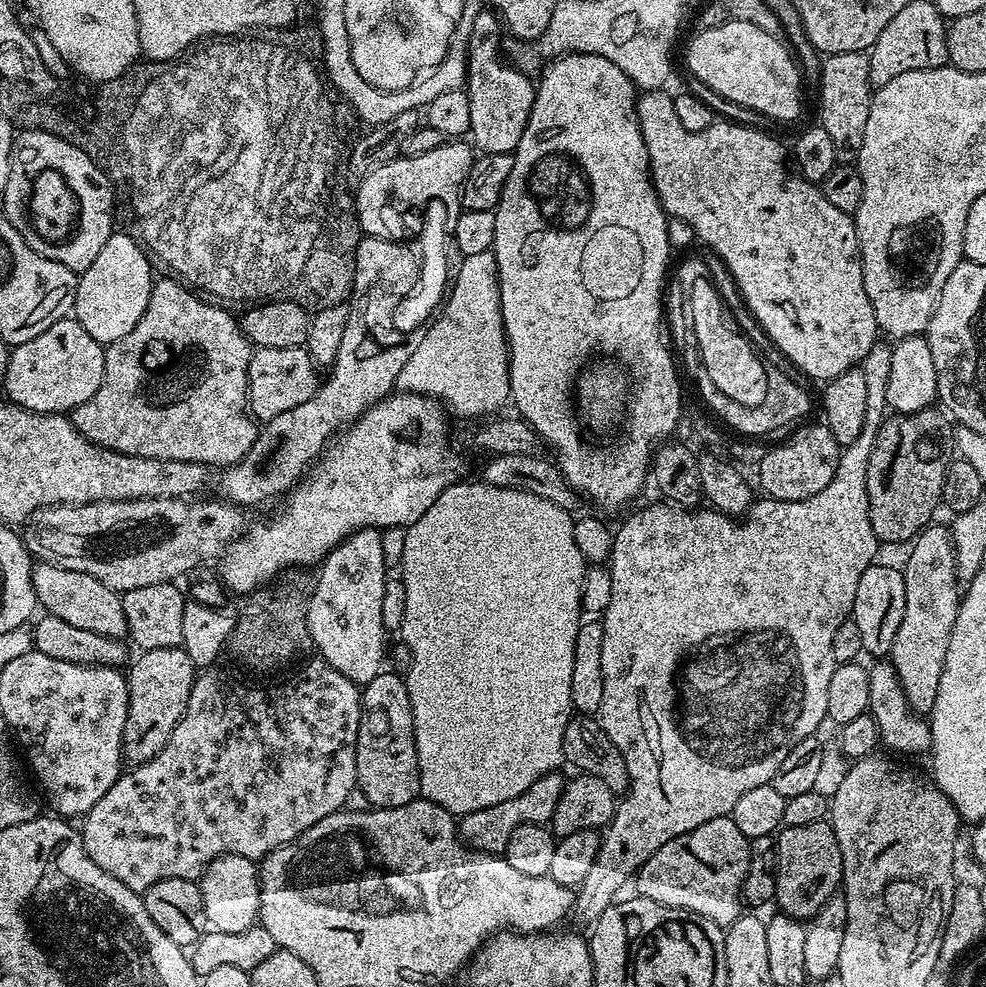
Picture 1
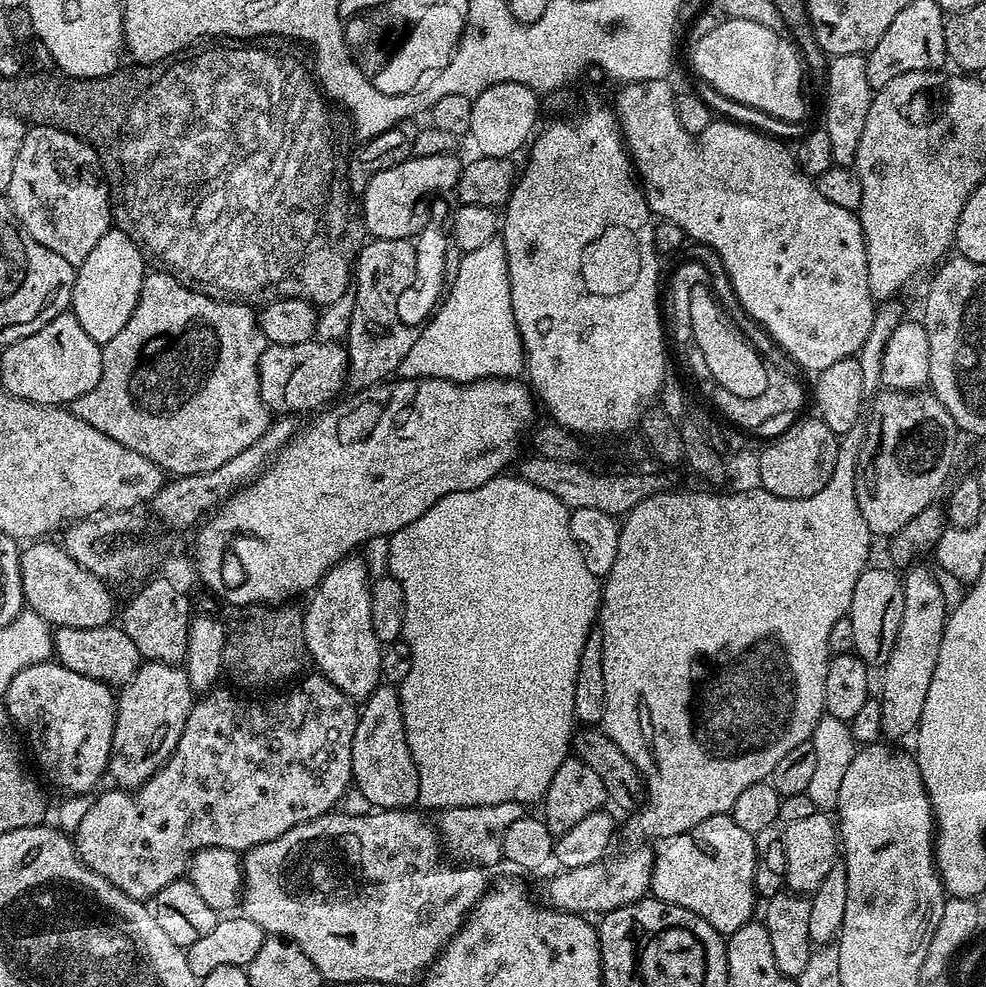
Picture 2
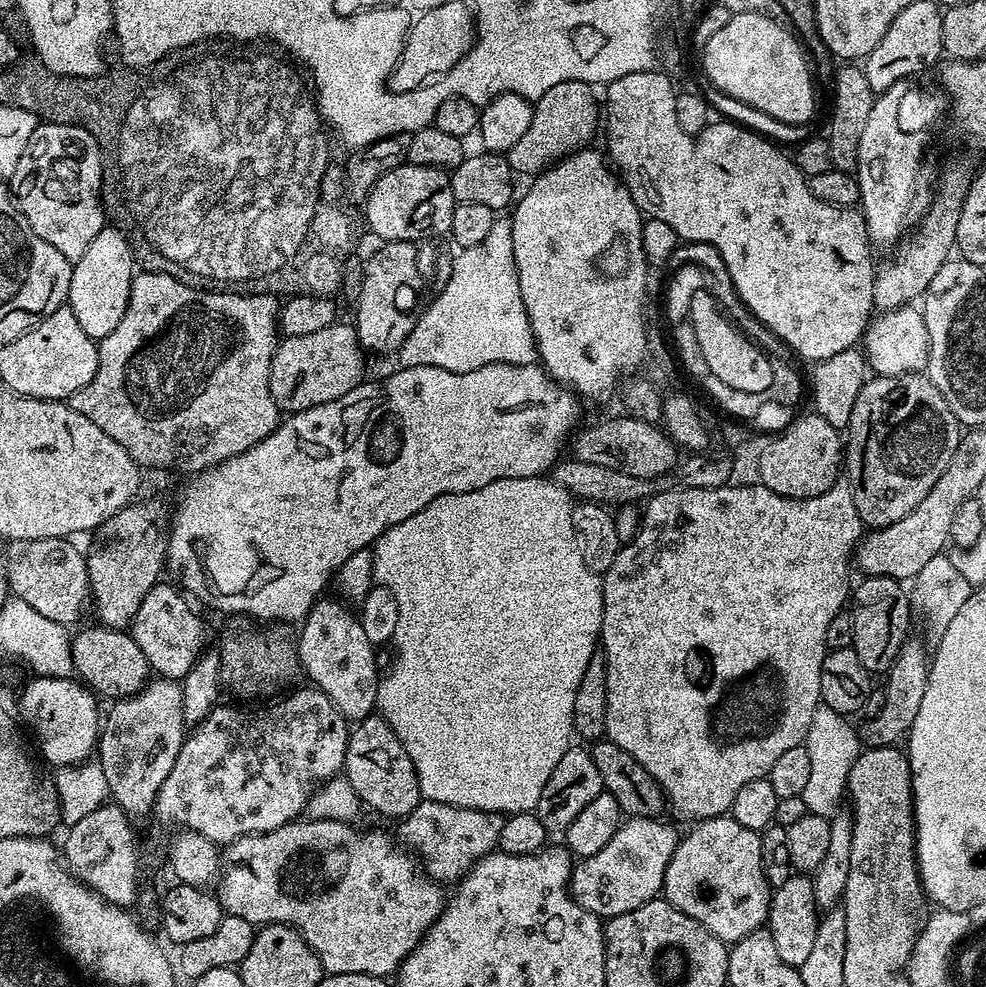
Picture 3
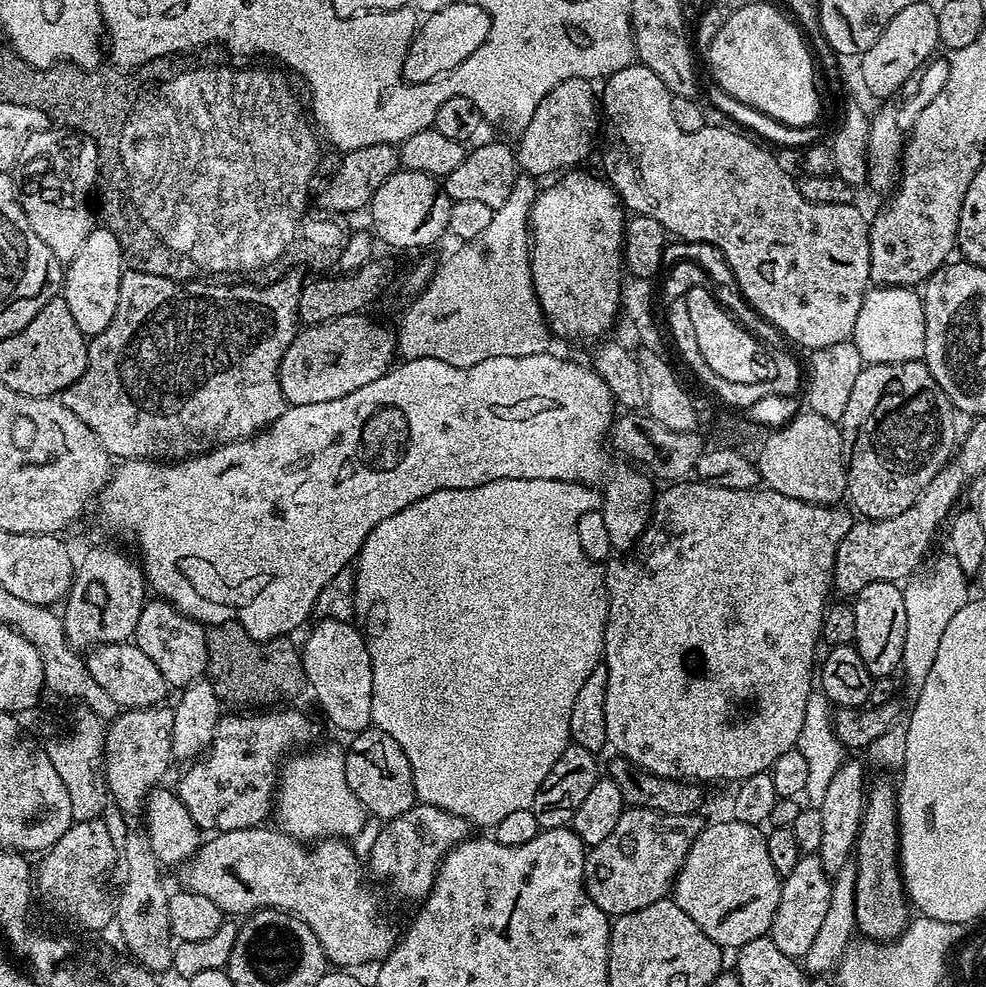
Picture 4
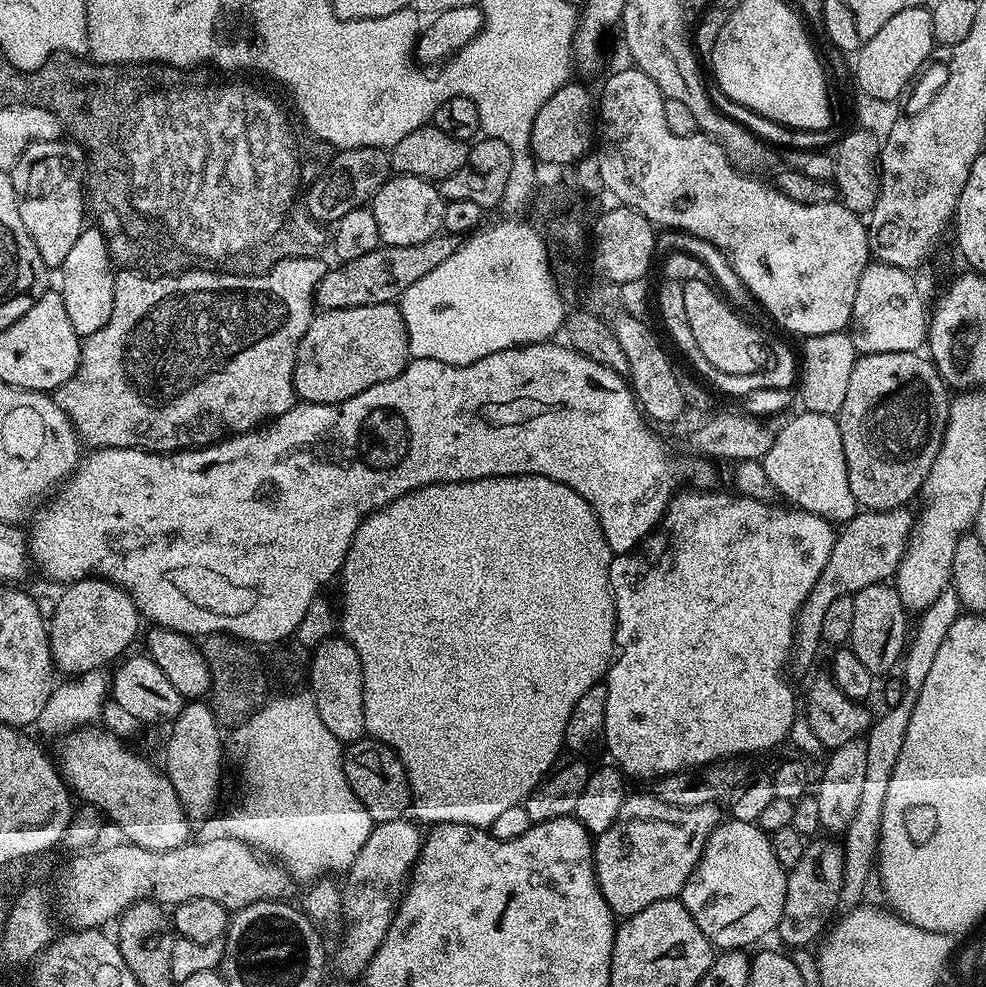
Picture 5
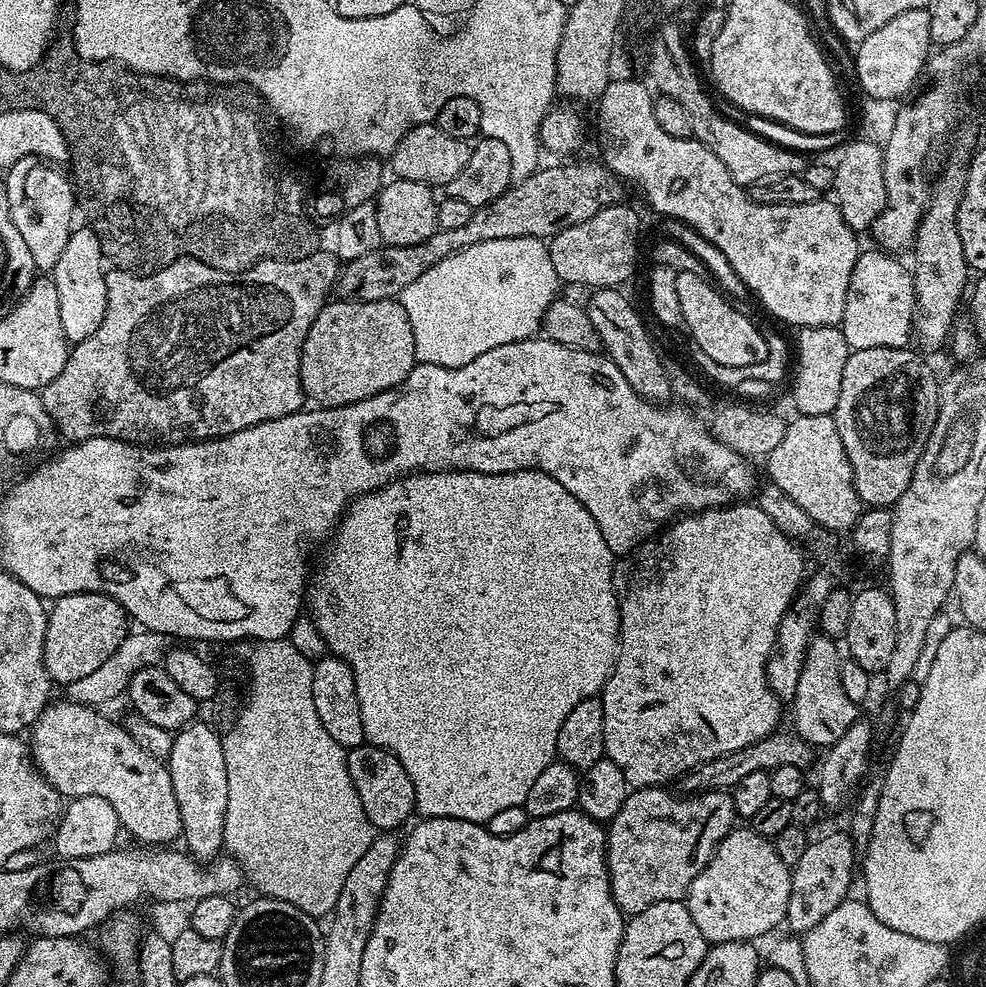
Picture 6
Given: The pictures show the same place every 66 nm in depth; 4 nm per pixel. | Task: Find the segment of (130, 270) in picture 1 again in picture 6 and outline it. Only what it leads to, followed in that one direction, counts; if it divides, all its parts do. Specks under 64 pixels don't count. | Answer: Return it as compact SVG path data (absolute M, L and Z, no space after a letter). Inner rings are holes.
M90 226L73 227L50 278L58 286L58 310L62 310L64 337L72 344L82 342L98 330L102 314L106 314L106 261L100 249L100 239Z

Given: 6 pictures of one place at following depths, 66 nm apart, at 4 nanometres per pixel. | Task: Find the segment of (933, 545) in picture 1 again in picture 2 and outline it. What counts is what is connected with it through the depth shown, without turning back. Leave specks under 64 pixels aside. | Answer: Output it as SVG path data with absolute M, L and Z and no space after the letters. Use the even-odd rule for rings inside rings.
M912 568L903 573L904 609L902 626L898 626L898 638L892 651L890 669L892 676L884 680L882 706L883 739L900 742L903 736L911 737L920 727L922 706L926 706L926 694L930 691L930 678L934 678L934 666L938 666L938 650L942 646L944 624L948 620L949 605L945 603L939 588L937 573L928 568Z

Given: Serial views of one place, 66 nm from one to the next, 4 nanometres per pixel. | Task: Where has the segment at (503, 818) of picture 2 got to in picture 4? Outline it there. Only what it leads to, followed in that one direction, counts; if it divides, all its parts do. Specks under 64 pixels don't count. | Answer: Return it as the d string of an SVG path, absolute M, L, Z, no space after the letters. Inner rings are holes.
M419 802L410 810L406 810L406 814L398 814L398 818L383 821L379 827L380 833L372 840L368 860L366 856L366 868L371 879L392 880L393 886L402 895L417 898L427 896L428 891L432 889L436 871L439 870L445 854L455 844L469 839L470 836L468 821L438 806Z

